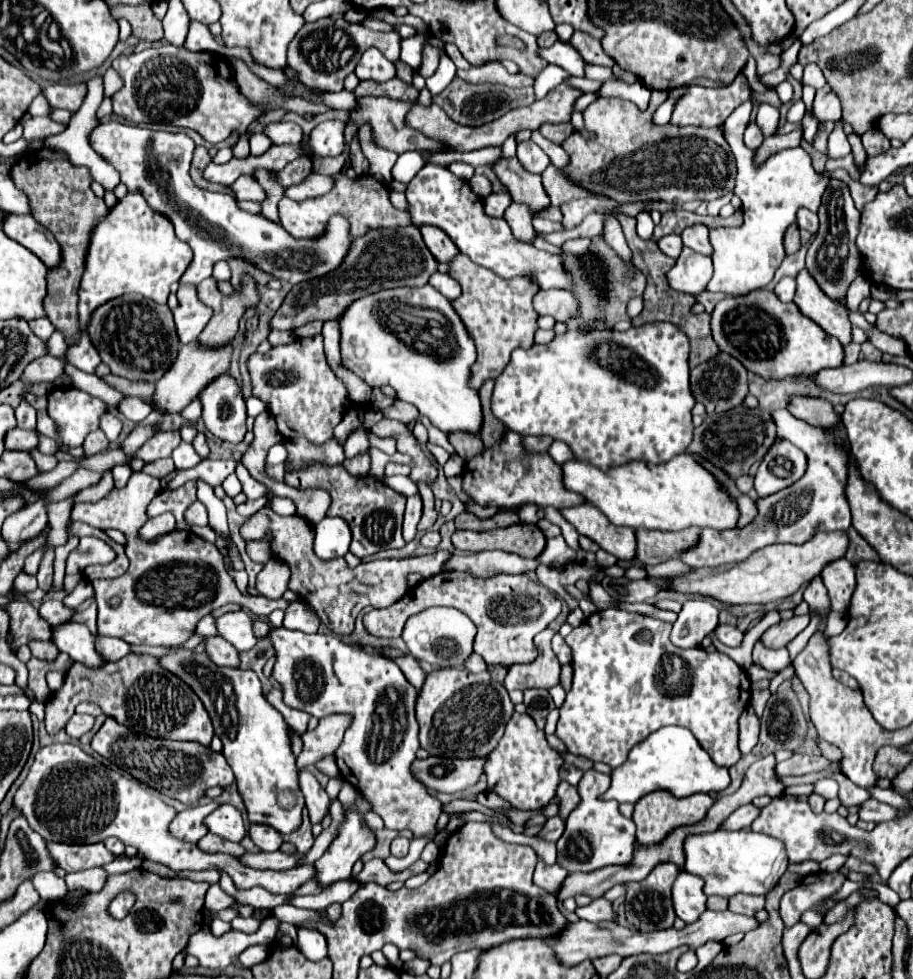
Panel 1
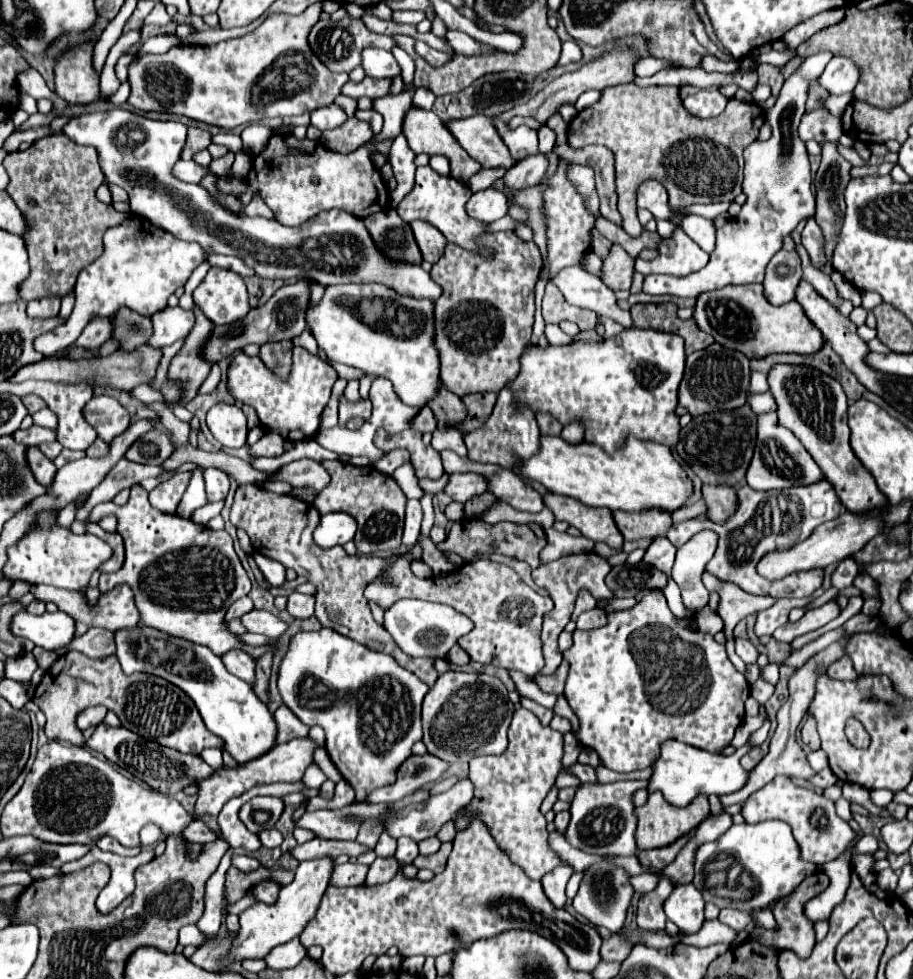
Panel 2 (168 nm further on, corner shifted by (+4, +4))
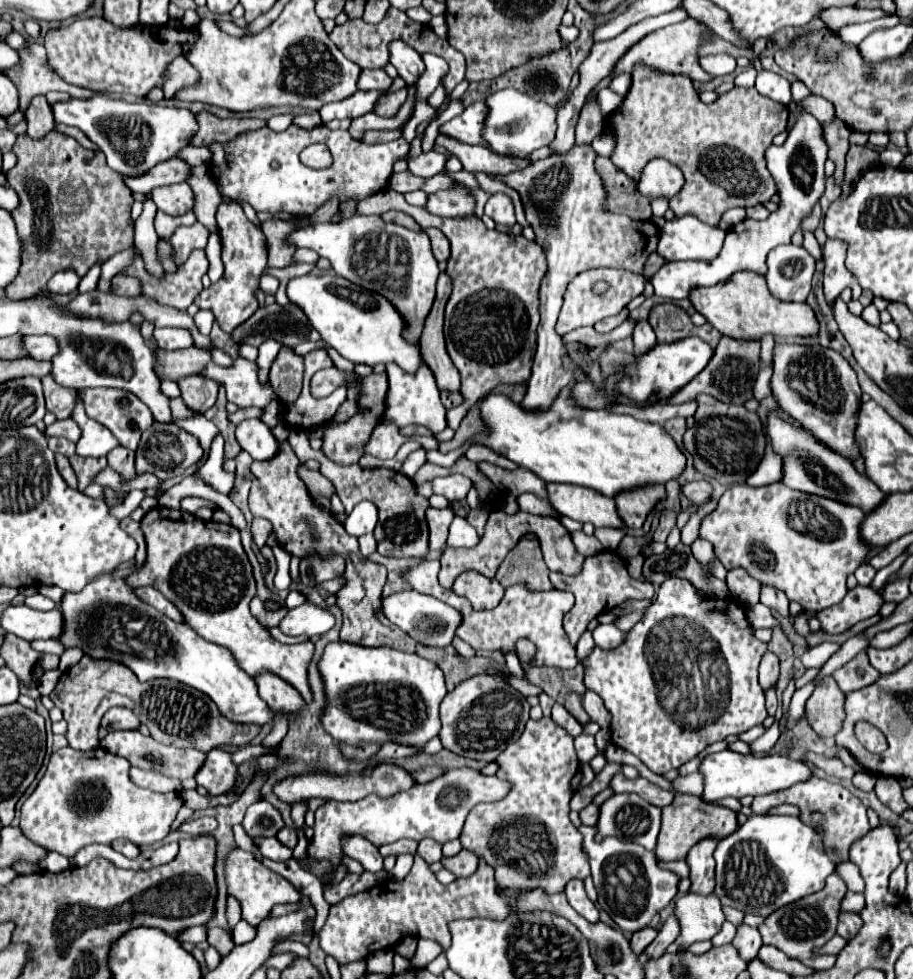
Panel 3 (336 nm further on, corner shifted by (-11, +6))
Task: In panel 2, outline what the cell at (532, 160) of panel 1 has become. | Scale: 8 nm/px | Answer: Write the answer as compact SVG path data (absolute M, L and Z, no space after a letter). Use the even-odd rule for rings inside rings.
M494 117L494 125L496 125L502 141L508 145L508 149L510 149L514 159L528 157L528 153L538 153L538 137L536 137L534 129L520 125L518 129L510 131L508 125L504 125L496 117Z

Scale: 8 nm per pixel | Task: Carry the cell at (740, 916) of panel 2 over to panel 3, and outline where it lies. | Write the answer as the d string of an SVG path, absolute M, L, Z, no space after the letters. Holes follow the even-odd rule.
M739 925L737 935L733 939L733 947L739 951L739 955L743 955L745 963L751 963L751 959L757 957L757 951L761 947L759 931L749 925Z

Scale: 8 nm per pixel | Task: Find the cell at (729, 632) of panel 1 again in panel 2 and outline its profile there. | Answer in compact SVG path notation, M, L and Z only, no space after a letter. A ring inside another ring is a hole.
M736 637L734 643L736 643L736 655L738 655L744 663L756 663L756 659L758 659L758 649L756 649L748 639Z

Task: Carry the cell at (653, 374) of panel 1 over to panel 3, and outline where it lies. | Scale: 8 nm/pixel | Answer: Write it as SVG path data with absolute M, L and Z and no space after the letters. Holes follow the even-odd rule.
M687 337L669 345L655 345L647 355L635 359L635 365L625 369L627 377L621 379L619 391L637 403L645 403L651 395L657 395L657 399L663 401L671 397L675 391L679 391L683 385L687 385L695 375L699 375L711 361L711 355L713 349L699 337Z

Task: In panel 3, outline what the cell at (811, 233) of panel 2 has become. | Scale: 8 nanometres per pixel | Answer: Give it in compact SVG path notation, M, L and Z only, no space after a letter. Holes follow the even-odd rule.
M829 239L825 243L823 287L825 287L825 299L827 299L829 307L835 303L835 299L847 287L853 291L855 299L859 299L859 295L861 295L859 281L855 281L855 277L845 267L845 249L847 249L847 245L839 239Z

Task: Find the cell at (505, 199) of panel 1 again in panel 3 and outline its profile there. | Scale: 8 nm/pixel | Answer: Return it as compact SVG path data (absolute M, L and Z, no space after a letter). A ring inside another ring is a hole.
M495 193L489 197L487 205L485 205L485 215L489 215L495 223L501 225L515 225L515 213L513 213L513 203L507 195L503 193Z

